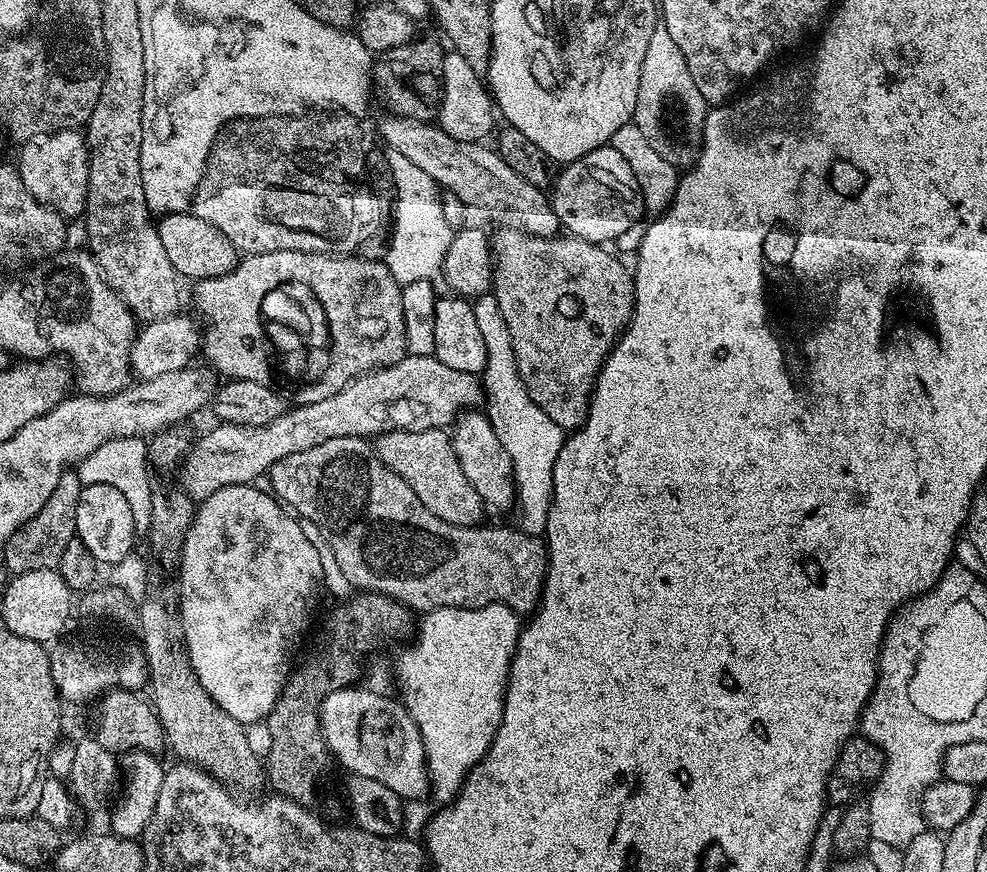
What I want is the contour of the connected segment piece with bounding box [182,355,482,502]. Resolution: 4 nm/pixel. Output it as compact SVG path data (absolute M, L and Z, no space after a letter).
M409 356L389 368L380 368L366 376L352 381L345 386L343 392L334 394L330 398L322 398L322 402L299 405L295 410L285 411L269 424L261 428L241 428L239 424L217 423L216 432L195 441L182 464L184 472L183 491L199 502L210 498L218 490L226 486L239 484L256 484L259 476L267 473L282 458L290 454L298 454L302 450L310 450L322 442L330 442L330 438L346 438L347 436L362 436L375 438L384 432L421 432L431 428L447 429L455 425L456 417L465 410L471 409L482 400L482 384L471 372L450 370L443 362L438 362L434 356Z

